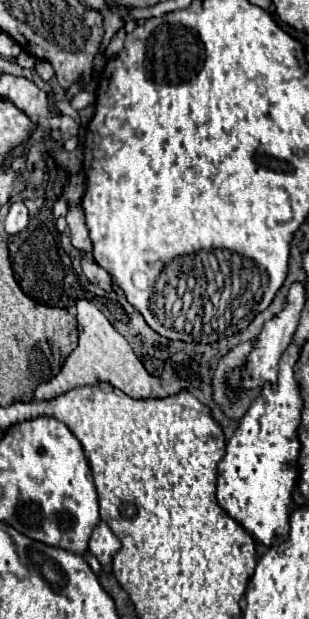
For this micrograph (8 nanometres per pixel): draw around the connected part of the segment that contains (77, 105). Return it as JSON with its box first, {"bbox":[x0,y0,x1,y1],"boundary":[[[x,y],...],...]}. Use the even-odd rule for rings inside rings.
{"bbox":[71,90,95,110],"boundary":[[[83,90],[83,92],[79,92],[73,100],[71,100],[71,106],[75,108],[75,110],[81,110],[81,108],[85,108],[85,106],[91,106],[91,104],[95,104],[95,94],[93,92],[87,92],[87,90]]]}

